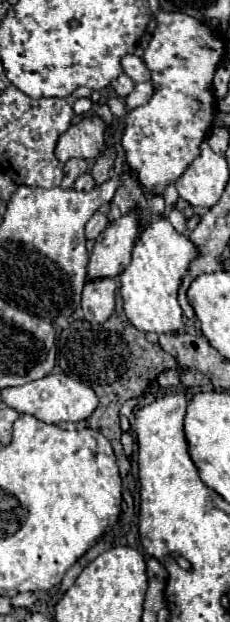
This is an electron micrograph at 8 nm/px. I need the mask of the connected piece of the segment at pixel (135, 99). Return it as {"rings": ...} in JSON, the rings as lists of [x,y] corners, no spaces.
{"rings":[[[149,81],[147,83],[137,83],[135,89],[125,97],[125,105],[127,105],[127,109],[135,109],[139,105],[145,105],[149,101],[149,97],[151,97]]]}

